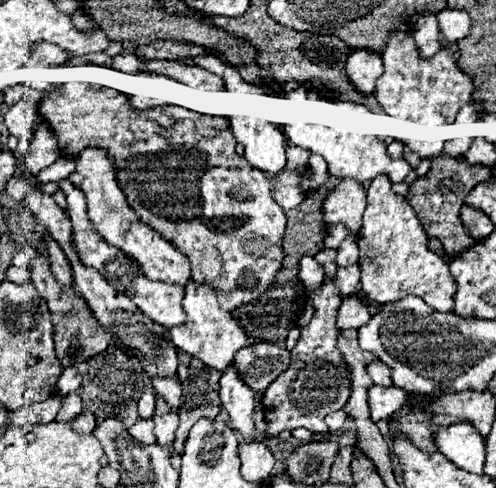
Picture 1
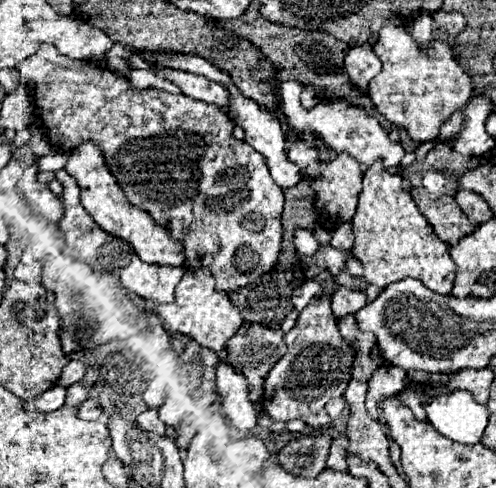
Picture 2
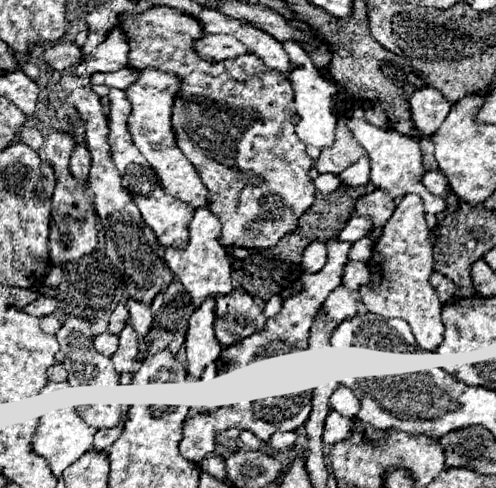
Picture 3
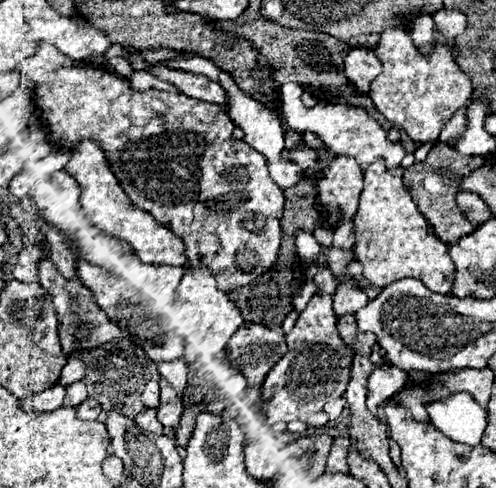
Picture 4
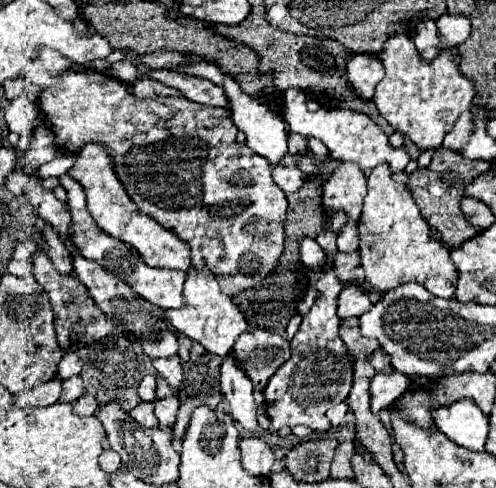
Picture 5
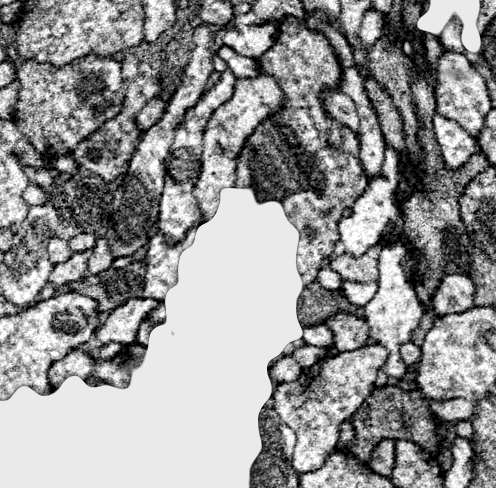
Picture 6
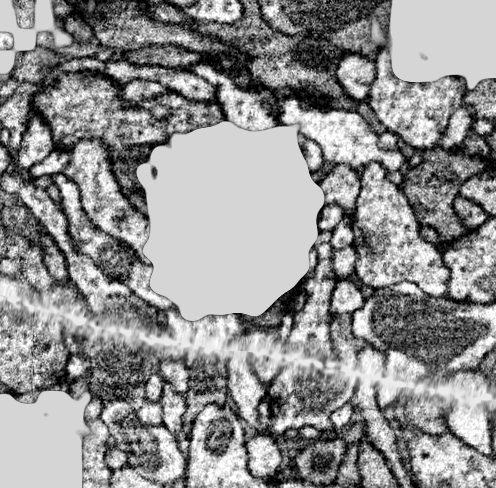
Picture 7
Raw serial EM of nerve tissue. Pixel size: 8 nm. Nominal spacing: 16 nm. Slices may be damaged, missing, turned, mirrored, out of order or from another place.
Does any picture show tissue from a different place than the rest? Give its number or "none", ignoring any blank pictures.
none

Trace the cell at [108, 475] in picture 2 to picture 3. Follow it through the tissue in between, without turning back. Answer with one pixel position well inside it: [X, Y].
[56, 373]

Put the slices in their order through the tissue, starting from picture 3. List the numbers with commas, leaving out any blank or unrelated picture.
3, 6, 7, 1, 5, 4, 2

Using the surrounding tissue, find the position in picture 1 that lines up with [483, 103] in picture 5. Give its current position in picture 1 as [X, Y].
[483, 98]

